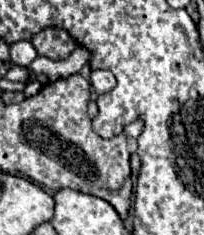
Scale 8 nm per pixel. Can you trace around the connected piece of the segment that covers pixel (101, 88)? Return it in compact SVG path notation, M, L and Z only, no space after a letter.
M95 70L95 72L91 72L91 84L97 94L107 94L107 92L111 92L111 88L115 88L117 80L111 70Z

